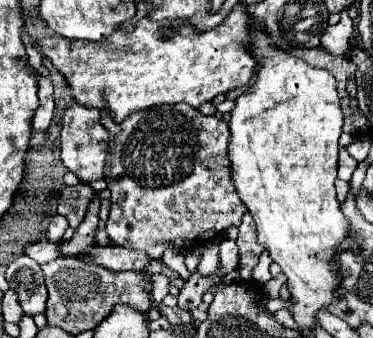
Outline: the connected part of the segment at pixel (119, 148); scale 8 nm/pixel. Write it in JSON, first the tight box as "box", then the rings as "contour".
{"box":[102,104,246,258],"contour":[[[170,104],[136,112],[122,124],[116,124],[110,116],[102,114],[102,124],[110,132],[104,180],[112,192],[112,206],[106,220],[106,234],[116,246],[142,250],[150,258],[160,258],[166,248],[190,248],[194,240],[204,244],[226,228],[240,226],[246,206],[242,206],[234,182],[230,182],[230,130],[224,120],[204,116],[186,104]]]}

